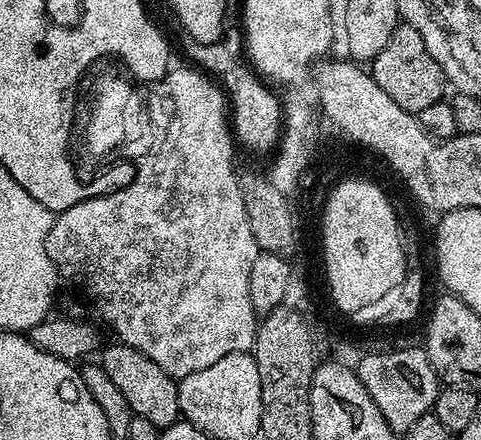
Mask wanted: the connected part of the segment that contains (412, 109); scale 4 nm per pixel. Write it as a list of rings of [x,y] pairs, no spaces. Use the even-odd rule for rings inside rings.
[[[403,22],[397,24],[386,46],[382,46],[382,50],[371,60],[370,74],[374,82],[382,86],[382,90],[386,90],[386,94],[390,94],[390,98],[394,98],[398,106],[402,106],[402,110],[413,114],[426,110],[426,106],[434,106],[434,102],[444,100],[446,96],[442,66],[438,66],[438,62],[430,58],[430,50],[426,50],[422,34],[418,34],[414,26]]]

